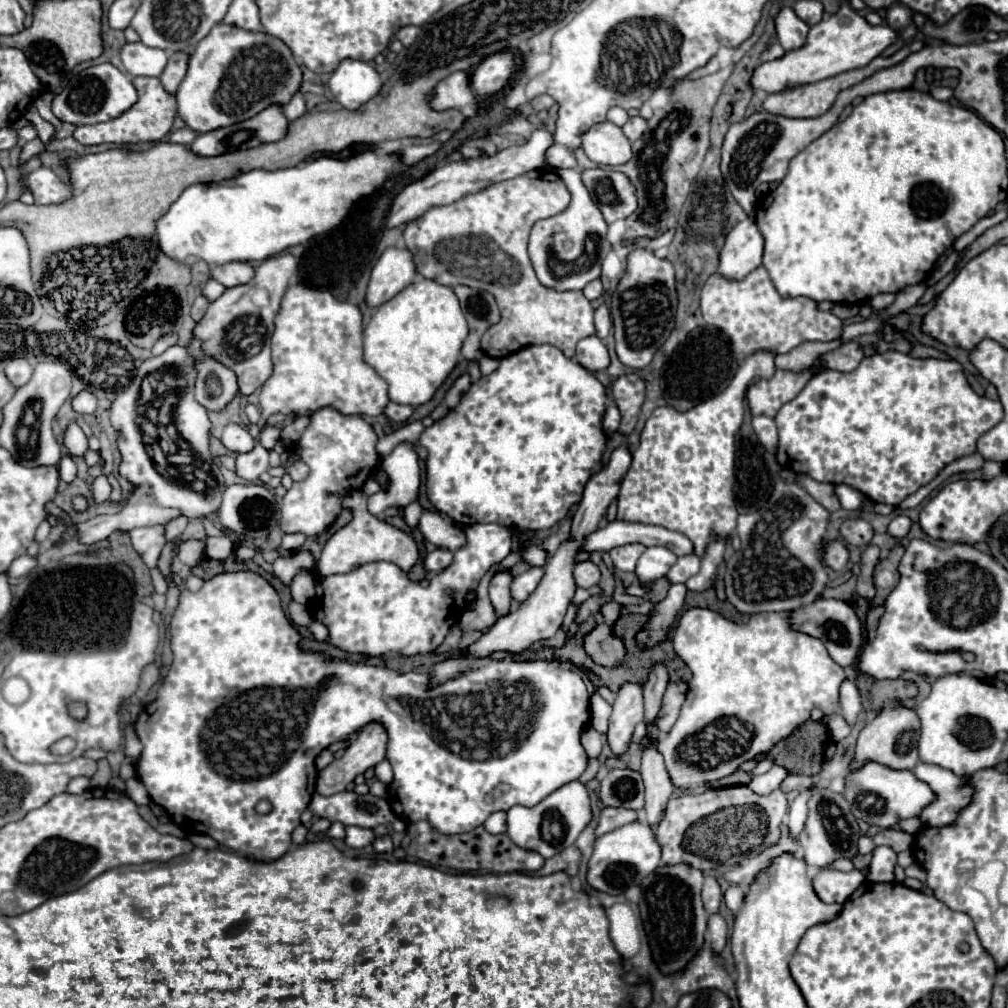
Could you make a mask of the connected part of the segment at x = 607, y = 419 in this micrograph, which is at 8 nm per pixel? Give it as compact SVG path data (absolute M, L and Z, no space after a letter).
M615 404L607 406L605 416L603 416L603 430L605 430L607 434L615 432L615 430L617 430L617 426L619 426L619 420L621 420L621 414L619 414L617 406L615 406Z

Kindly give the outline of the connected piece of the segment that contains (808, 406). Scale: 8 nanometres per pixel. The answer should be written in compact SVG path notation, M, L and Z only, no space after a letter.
M887 350L881 354L871 354L865 356L861 360L861 364L853 370L853 372L837 372L837 370L823 370L819 374L815 374L805 388L791 400L787 402L775 416L775 424L779 430L779 444L777 444L777 462L783 468L789 468L797 474L807 474L817 482L829 482L829 484L847 484L853 486L857 490L861 490L867 498L871 498L873 502L883 502L883 504L891 504L897 506L901 504L907 496L911 496L913 492L917 492L921 486L929 484L949 462L973 454L975 452L975 442L981 434L985 434L989 428L993 428L999 420L1003 418L1003 406L1001 402L989 400L989 398L981 398L979 394L975 394L975 390L969 386L961 364L957 362L945 362L945 360L935 360L935 358L913 358L909 354L901 354L897 350Z

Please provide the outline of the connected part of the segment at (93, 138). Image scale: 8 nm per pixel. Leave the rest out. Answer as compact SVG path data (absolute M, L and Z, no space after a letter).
M137 76L133 78L133 86L139 94L139 102L129 108L125 114L119 118L113 118L109 122L101 124L89 124L89 126L77 126L73 138L83 144L83 146L97 146L97 144L143 144L143 142L159 142L173 126L175 114L177 114L177 104L175 96L169 94L159 78L147 78L147 76Z

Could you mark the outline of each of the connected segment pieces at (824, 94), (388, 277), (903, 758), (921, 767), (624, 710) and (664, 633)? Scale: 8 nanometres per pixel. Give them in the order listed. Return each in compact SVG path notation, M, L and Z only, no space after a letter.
M875 66L855 68L815 84L805 84L795 90L787 90L783 94L781 92L769 94L763 102L763 110L771 114L781 114L787 118L817 118L833 106L841 90L859 84L861 80L865 80L865 76L871 76L877 70L879 68Z
M387 248L373 266L373 274L365 294L367 306L377 308L389 302L389 298L397 296L415 278L417 274L411 252L405 248Z
M901 704L885 706L871 722L863 726L855 746L855 758L851 762L851 768L859 768L863 762L875 760L895 770L911 770L919 762L919 754L917 754L919 734L921 734L921 720L917 718L917 712L913 708L905 708Z
M921 762L911 772L921 782L925 782L933 790L933 794L937 794L937 802L931 802L919 814L923 824L927 826L951 824L957 818L959 808L969 804L971 788L963 784L965 782L963 776L955 776L941 766L929 766Z
M625 684L613 702L607 742L615 756L623 756L631 746L635 726L643 720L643 686Z
M671 584L667 596L657 602L645 622L645 626L635 634L637 646L641 650L651 650L669 638L669 632L679 616L685 600L685 584Z

